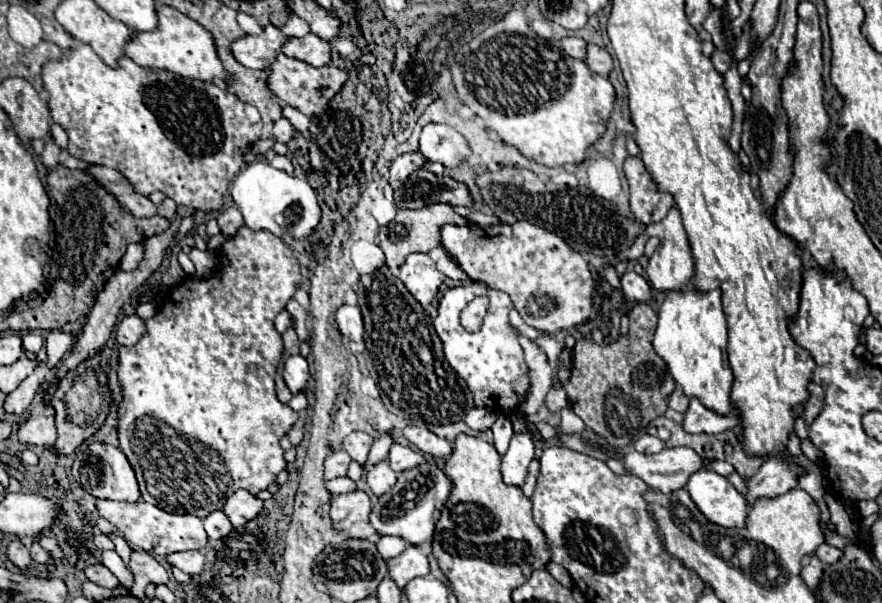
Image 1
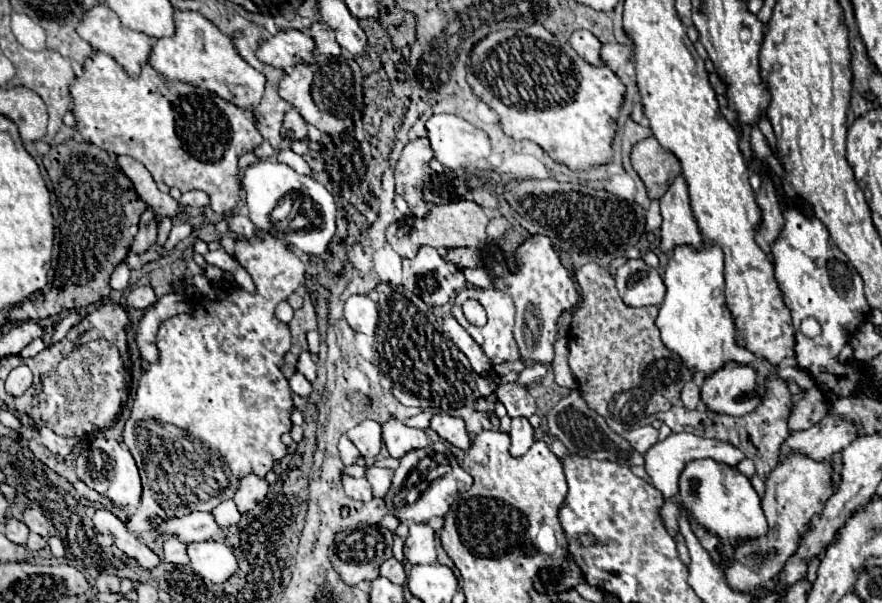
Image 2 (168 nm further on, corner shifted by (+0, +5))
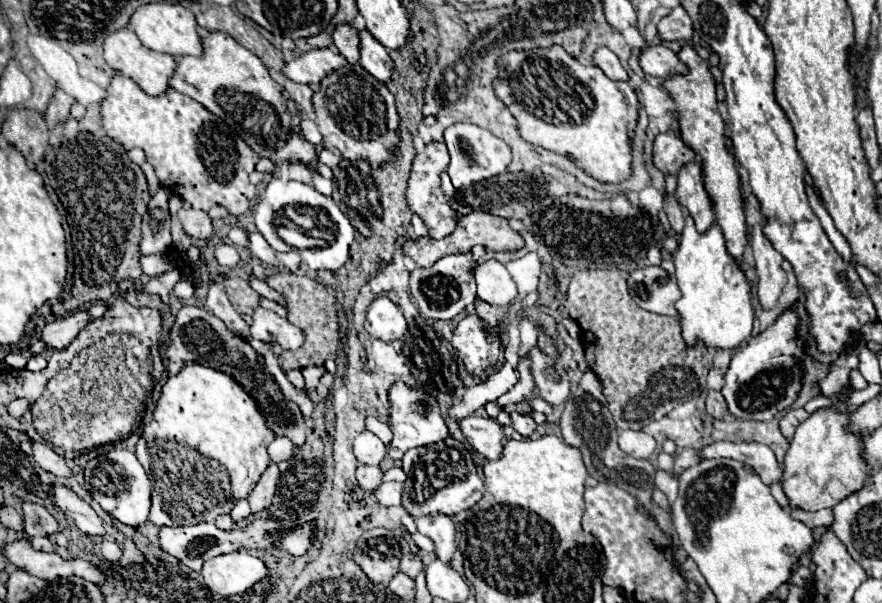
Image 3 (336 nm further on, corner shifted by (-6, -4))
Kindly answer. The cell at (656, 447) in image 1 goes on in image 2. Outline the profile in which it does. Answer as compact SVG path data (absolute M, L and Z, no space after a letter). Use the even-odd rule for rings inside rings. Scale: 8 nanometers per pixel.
M651 425L623 433L623 437L631 443L631 447L637 449L639 453L645 453L649 447L653 447L657 443L657 435L659 435L659 431L653 429Z

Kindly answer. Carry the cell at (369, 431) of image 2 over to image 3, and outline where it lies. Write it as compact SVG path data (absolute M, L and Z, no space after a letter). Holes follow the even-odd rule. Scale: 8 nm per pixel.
M367 418L367 430L371 430L375 436L381 438L383 444L389 444L391 442L391 430L387 424L375 420L375 418Z

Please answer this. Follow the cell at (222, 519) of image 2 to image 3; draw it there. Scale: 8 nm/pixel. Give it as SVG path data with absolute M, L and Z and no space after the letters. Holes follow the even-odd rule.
M239 500L237 506L231 510L231 518L233 518L235 524L241 522L243 518L247 518L249 514L251 514L251 510L249 510L249 502L247 500Z

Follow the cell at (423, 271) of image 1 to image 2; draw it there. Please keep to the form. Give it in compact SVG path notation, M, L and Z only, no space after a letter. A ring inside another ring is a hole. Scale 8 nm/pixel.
M423 245L415 259L403 259L403 287L419 295L429 307L449 303L463 285L463 271L441 257L435 247Z

